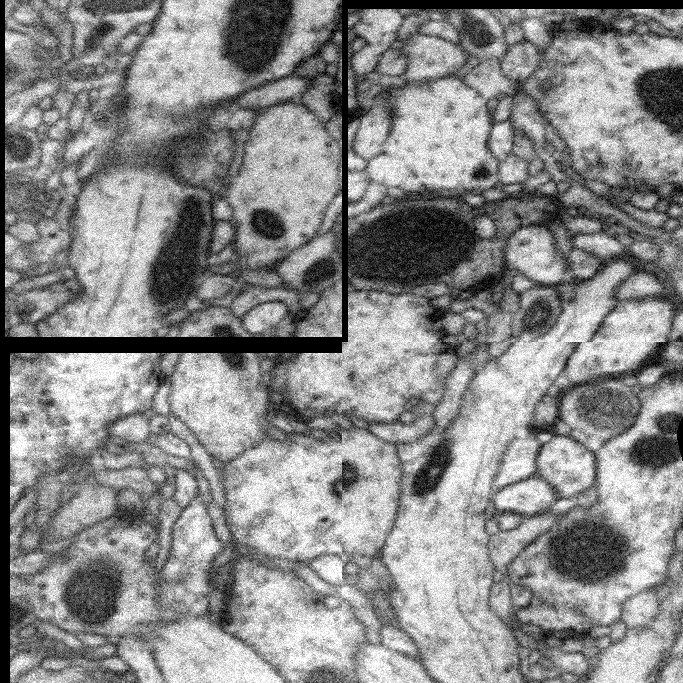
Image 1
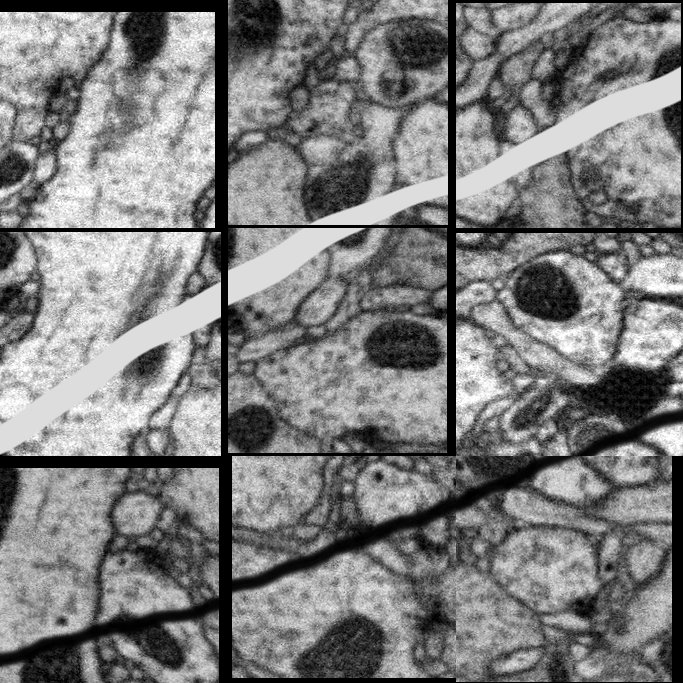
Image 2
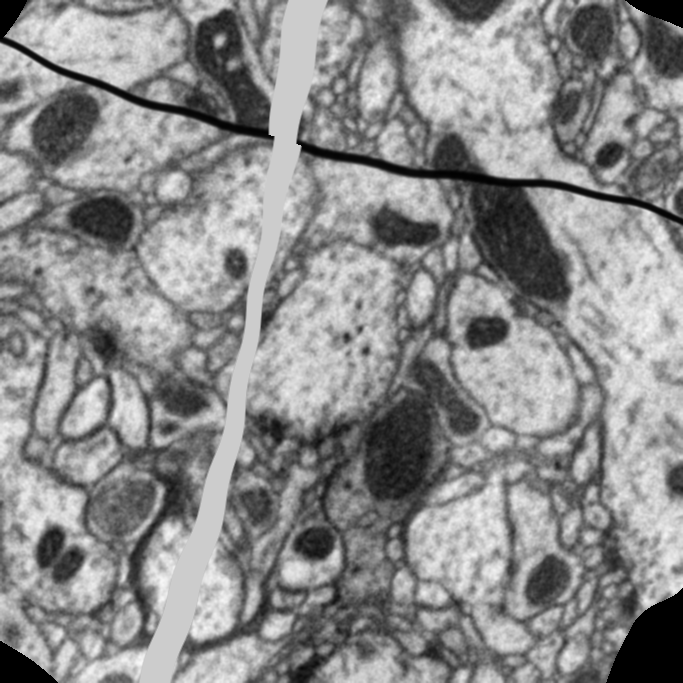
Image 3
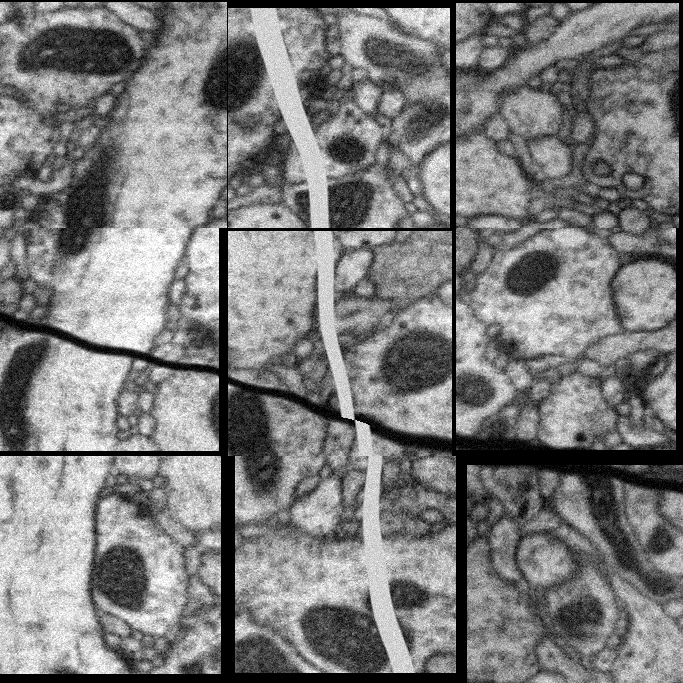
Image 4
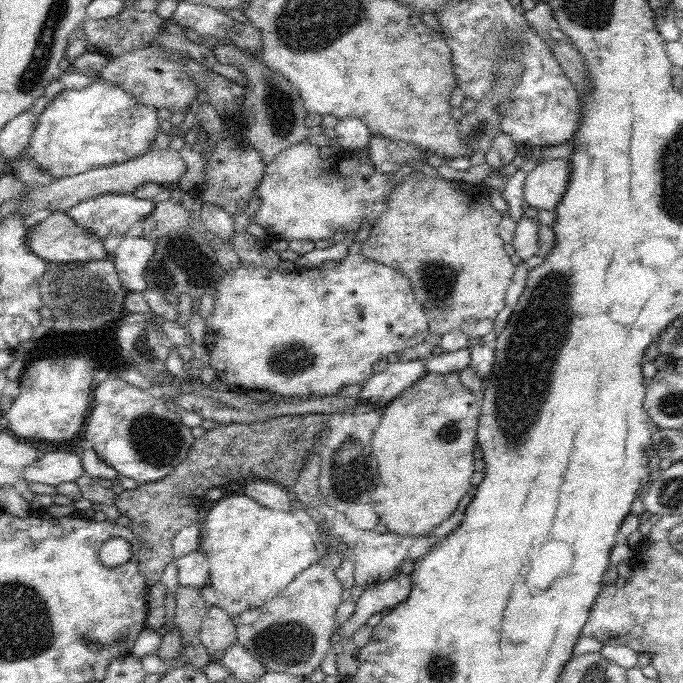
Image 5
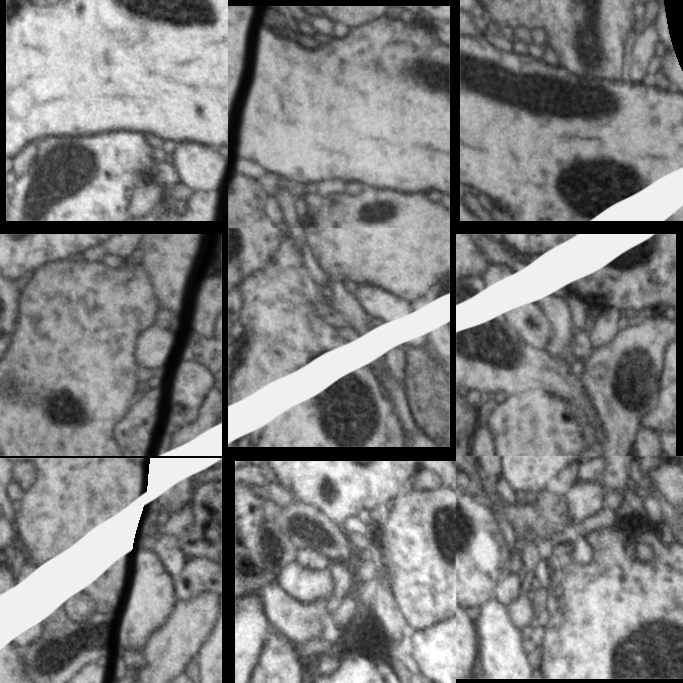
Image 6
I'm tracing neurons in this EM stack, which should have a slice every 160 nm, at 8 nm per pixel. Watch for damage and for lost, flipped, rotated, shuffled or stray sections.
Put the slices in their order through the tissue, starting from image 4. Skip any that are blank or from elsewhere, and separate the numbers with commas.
4, 6, 2, 5, 3, 1

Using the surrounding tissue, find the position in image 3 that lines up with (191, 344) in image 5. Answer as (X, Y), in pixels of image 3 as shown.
(255, 455)

